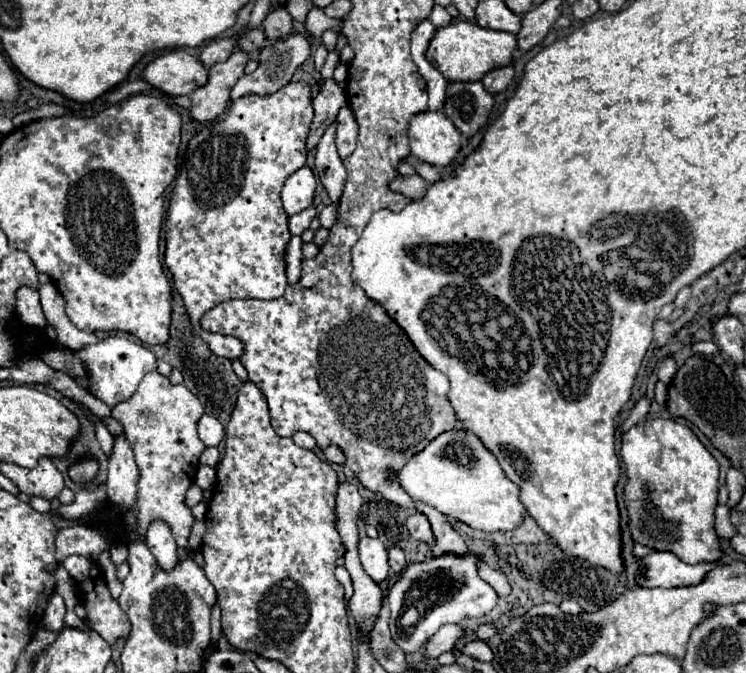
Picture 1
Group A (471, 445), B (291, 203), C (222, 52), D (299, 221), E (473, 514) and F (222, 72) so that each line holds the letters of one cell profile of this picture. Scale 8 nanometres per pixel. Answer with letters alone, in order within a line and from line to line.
A E
B
C
D
F

